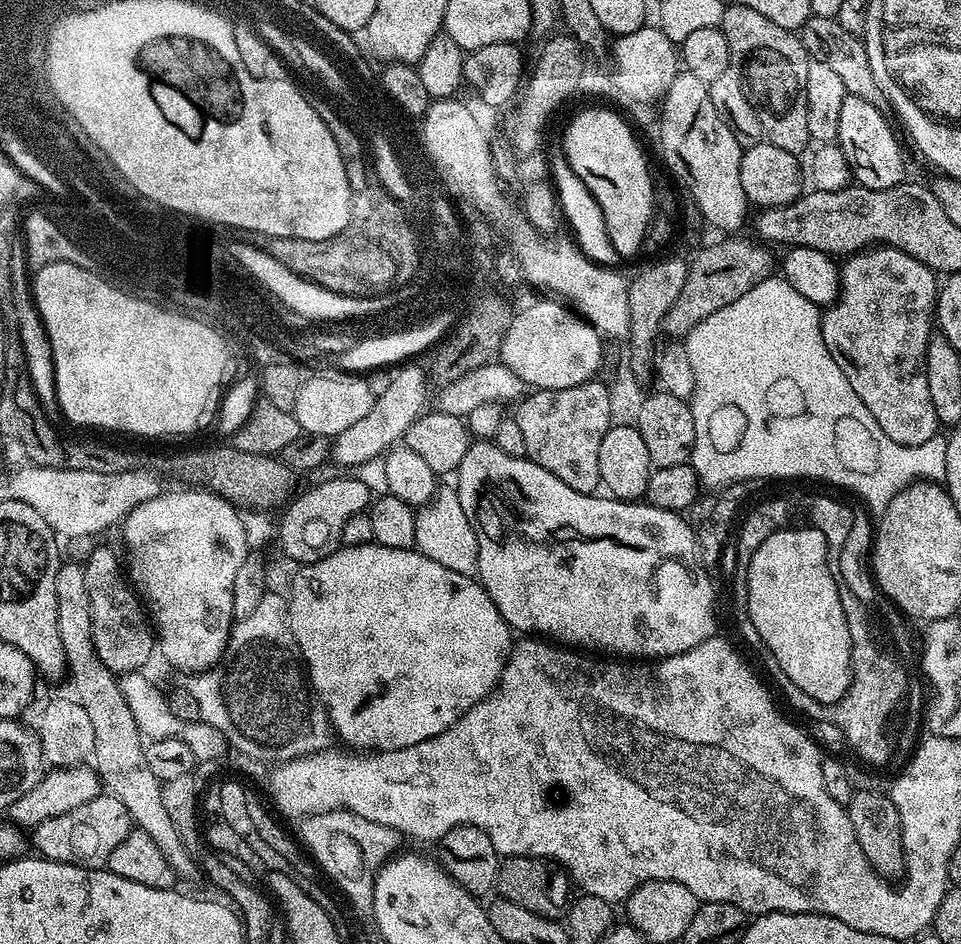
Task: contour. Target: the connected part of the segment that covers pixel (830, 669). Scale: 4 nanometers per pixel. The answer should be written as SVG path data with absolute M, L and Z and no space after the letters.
M805 526L805 528L792 527L779 528L777 532L770 534L770 538L766 538L766 542L762 542L762 546L758 546L758 550L754 550L754 558L746 569L748 577L748 617L754 626L754 630L758 630L760 644L767 652L774 654L775 667L784 672L786 678L790 678L790 682L794 682L794 686L798 686L798 690L806 690L806 694L810 694L810 698L814 698L822 704L832 704L843 698L848 693L848 687L852 684L851 638L846 614L844 613L844 603L840 597L840 584L838 583L837 573L832 572L828 565L826 538L822 538L820 531L811 526Z

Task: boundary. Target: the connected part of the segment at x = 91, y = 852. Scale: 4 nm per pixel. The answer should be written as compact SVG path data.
M101 794L78 806L78 810L70 810L70 814L46 818L46 822L42 822L31 833L30 844L40 851L37 853L43 859L73 864L79 868L103 869L110 854L114 854L114 846L119 846L122 838L126 838L126 834L132 831L133 827L132 816L126 806L122 806L118 798Z

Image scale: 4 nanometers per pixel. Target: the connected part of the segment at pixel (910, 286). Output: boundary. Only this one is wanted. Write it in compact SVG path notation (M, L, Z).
M873 246L840 264L840 296L823 309L820 318L826 350L842 366L842 374L854 386L854 394L874 414L882 434L902 446L918 446L937 435L941 427L934 414L934 402L930 402L930 389L926 387L926 350L934 332L937 291L937 273L918 262L918 258L897 248Z

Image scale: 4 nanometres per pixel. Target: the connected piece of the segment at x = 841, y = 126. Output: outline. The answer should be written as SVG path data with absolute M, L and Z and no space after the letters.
M849 96L842 102L842 119L838 122L836 140L848 159L855 183L870 190L886 190L905 183L904 152L888 125L885 113L857 96Z

